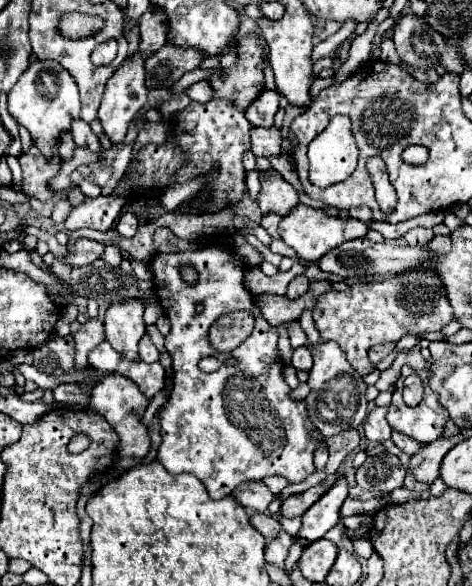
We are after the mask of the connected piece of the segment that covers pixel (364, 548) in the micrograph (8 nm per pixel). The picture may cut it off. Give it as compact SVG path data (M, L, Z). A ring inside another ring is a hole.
M360 539L353 541L355 552L362 558L369 559L374 549L369 540Z

